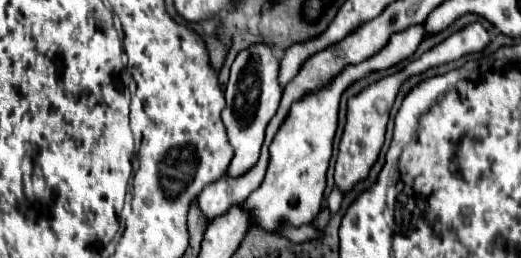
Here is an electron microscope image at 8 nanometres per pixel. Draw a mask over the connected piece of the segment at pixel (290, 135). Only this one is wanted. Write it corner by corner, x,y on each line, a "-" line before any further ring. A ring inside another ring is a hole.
425,24
419,26
409,26
407,30
399,32
399,34
391,34
391,42
387,42
387,46
383,46
383,50
379,50
379,54
373,54
371,58
359,62
359,64
351,64
347,68
343,68
331,82
323,84
319,90
315,92
307,92
305,98
301,98
299,102
295,102
289,110
289,116
285,118
283,126
279,128
279,134
275,134
269,152
269,168
267,174
261,182
261,186
243,202
243,206
247,210
251,210
253,216
253,224
259,224
261,228
265,228
267,232
275,232
275,222
279,220
287,220
293,226
303,226
313,222
313,218
317,216
319,208
321,208
321,200
323,200
323,190
325,190
325,172
329,168
329,160
331,160
331,150
333,150
333,136
337,130
337,112
339,112
339,98
343,94
343,90
367,76
373,70
385,70
389,66
399,64
403,58
411,56
417,46
421,44
425,36

